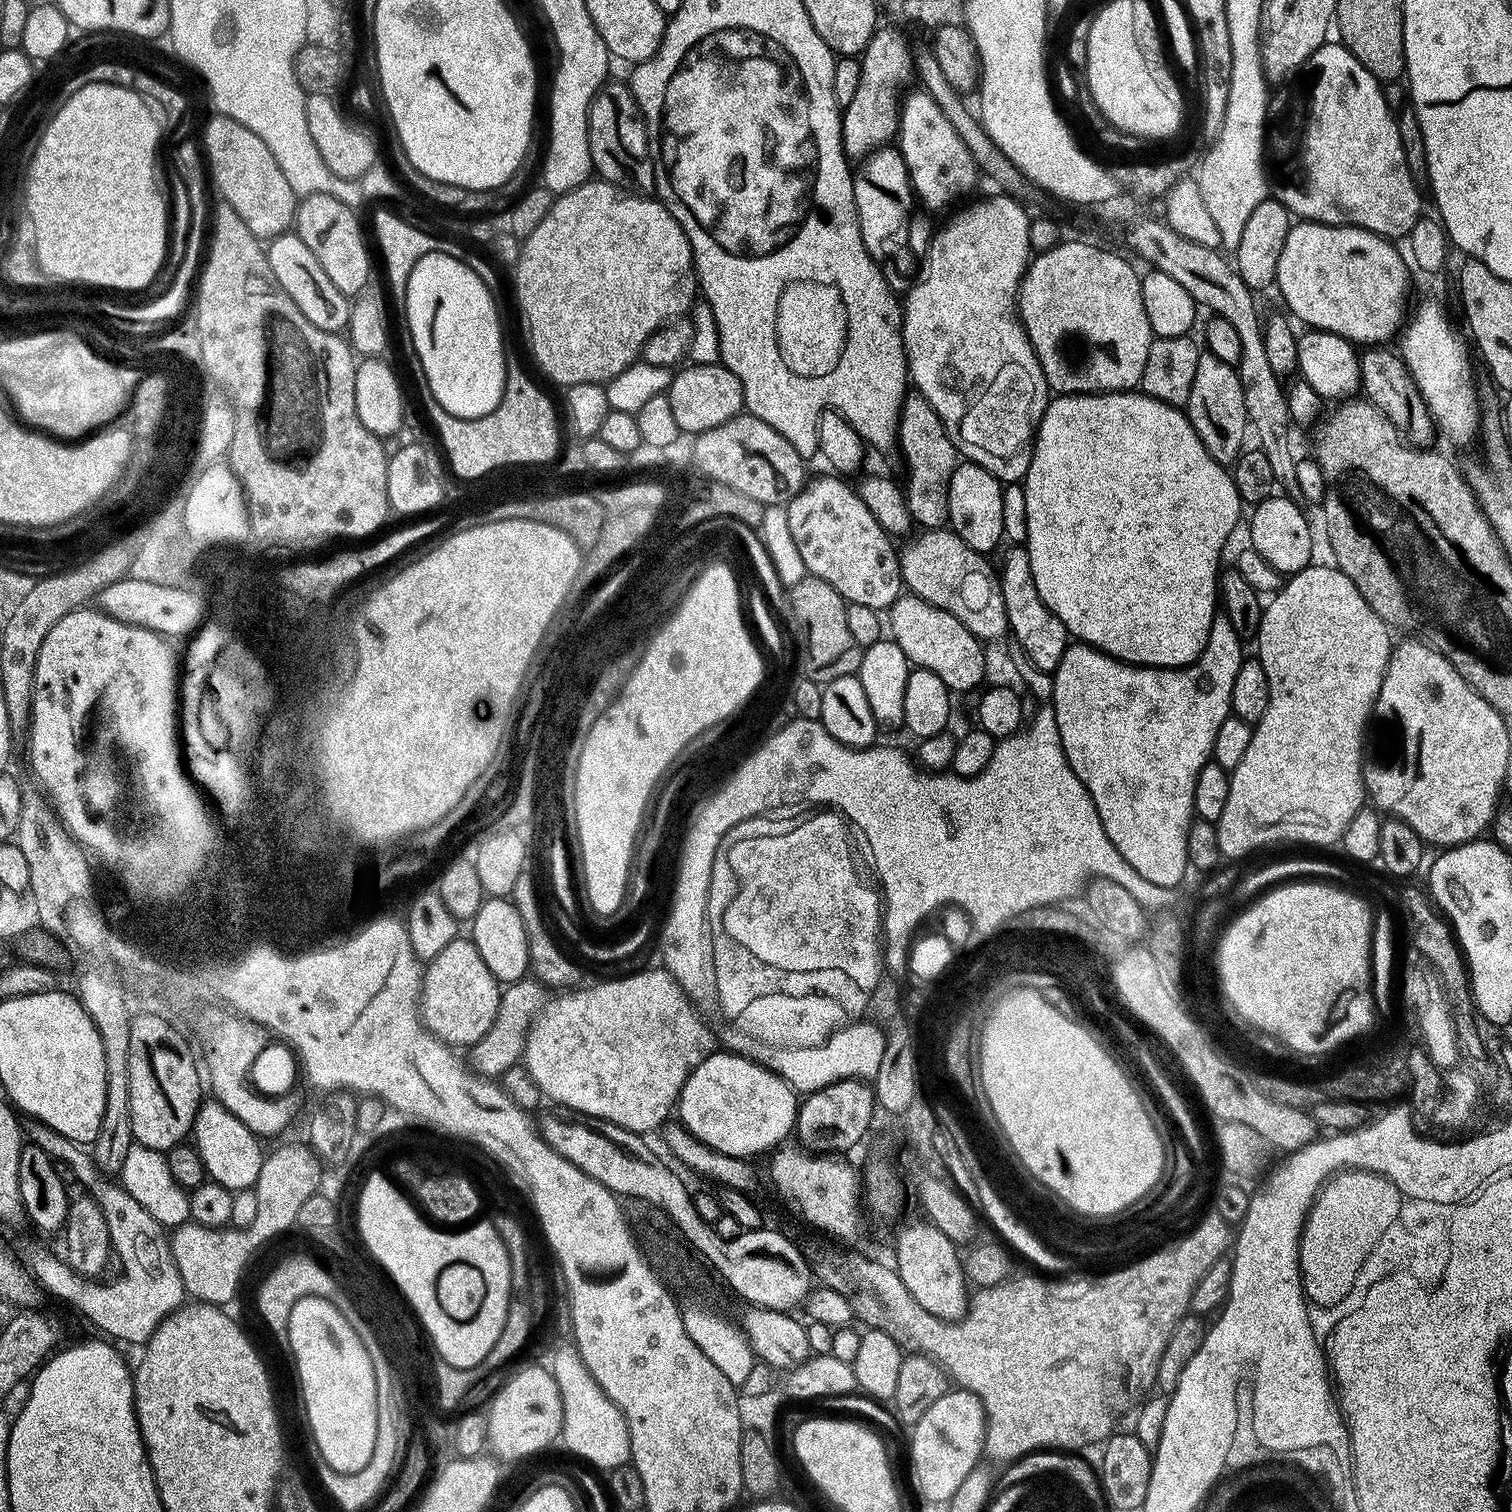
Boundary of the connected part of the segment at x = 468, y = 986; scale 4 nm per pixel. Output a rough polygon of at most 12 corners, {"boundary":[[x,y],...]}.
{"boundary":[[471,938],[427,961],[420,1009],[446,1044],[477,1044],[500,981]]}

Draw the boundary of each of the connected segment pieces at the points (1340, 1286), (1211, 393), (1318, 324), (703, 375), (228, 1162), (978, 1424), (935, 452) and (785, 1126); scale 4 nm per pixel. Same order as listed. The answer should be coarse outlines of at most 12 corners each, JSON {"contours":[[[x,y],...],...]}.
{"contours":[[[1362,1169],[1321,1185],[1300,1233],[1303,1290],[1346,1292],[1394,1218]],[[1201,351],[1186,415],[1235,464],[1250,425],[1240,374]],[[1293,223],[1275,287],[1309,329],[1383,345],[1409,311],[1391,239]],[[719,362],[681,367],[666,395],[681,433],[741,415],[742,382]],[[215,1098],[201,1103],[194,1145],[207,1175],[251,1189],[266,1152]],[[949,1390],[911,1425],[912,1484],[951,1501],[981,1463],[985,1419]],[[925,403],[898,444],[913,521],[943,529],[957,445]],[[713,1051],[679,1123],[722,1154],[793,1135],[798,1093],[763,1063]]]}

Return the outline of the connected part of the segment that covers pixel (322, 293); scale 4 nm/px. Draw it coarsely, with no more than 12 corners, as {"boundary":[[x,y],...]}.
{"boundary":[[273,236],[272,279],[318,330],[337,334],[349,297],[306,242]]}

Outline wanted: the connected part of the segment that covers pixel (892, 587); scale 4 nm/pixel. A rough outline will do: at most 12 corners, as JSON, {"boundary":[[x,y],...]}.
{"boundary":[[839,475],[786,507],[809,576],[883,613],[898,548]]}

